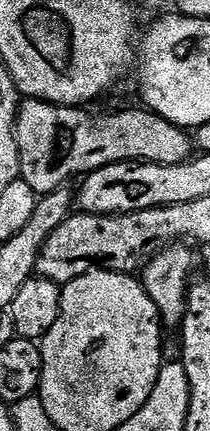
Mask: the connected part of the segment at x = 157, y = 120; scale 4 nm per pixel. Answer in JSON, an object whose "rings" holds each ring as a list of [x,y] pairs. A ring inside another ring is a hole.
{"rings":[[[25,99],[16,113],[19,179],[24,180],[37,197],[42,197],[72,182],[68,180],[83,178],[102,166],[125,162],[174,166],[193,159],[194,140],[185,129],[147,107],[139,107],[113,116],[91,116],[80,106]]]}

